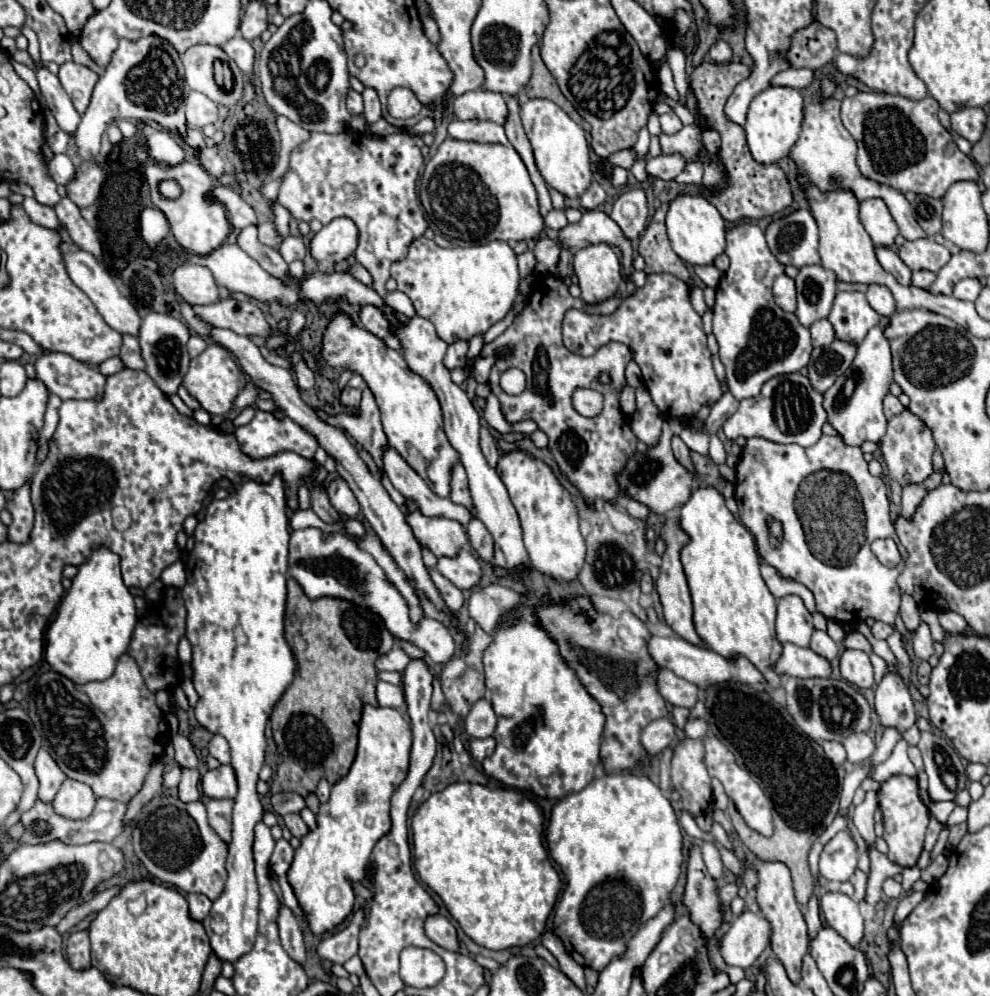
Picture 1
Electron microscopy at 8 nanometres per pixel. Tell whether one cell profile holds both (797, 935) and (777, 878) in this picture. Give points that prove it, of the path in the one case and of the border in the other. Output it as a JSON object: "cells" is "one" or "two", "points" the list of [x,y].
{"cells":"one","points":[[785,916],[783,897]]}

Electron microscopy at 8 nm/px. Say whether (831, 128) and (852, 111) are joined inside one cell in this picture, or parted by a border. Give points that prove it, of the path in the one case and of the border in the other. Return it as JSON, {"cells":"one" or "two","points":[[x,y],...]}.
{"cells":"two","points":[[842,102],[841,119],[847,131],[856,140],[858,147],[857,163],[860,172],[866,178],[870,178],[870,180],[888,185]]}

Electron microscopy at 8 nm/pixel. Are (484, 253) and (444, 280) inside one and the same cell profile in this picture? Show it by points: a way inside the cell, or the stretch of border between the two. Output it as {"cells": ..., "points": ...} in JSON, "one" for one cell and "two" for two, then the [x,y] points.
{"cells":"one","points":[[475,274],[462,289]]}

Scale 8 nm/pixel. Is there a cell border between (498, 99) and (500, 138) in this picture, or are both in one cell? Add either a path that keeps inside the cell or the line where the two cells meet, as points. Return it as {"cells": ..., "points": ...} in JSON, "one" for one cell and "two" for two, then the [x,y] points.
{"cells":"two","points":[[453,117],[455,119],[463,121],[491,120],[494,121],[496,124],[503,125]]}

